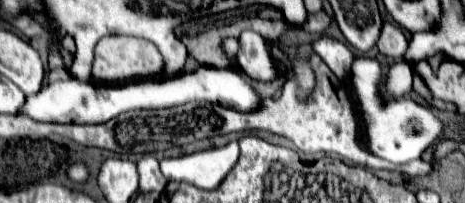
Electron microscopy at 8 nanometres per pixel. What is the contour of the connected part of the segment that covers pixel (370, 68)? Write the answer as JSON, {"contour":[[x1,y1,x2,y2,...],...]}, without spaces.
{"contour":[[358,57,354,61,354,67,351,67,350,78,362,113,370,153,392,163,408,163,412,159,418,159,428,147,432,147,442,139,444,123,436,115,436,109,430,105,416,103,410,97,398,97,398,99,390,97,384,89,382,67,376,59]]}

